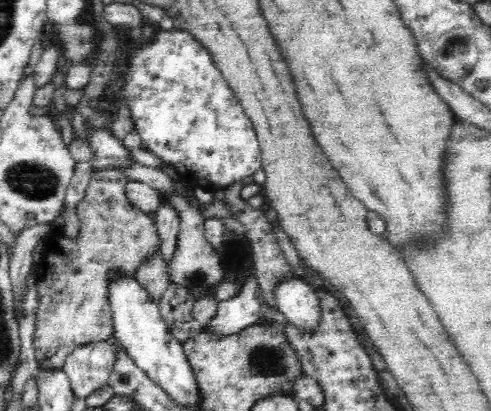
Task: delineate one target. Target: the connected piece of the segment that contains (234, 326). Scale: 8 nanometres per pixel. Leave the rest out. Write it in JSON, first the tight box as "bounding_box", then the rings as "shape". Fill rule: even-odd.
{"bounding_box":[204,275,263,335],"shape":[[[248,275],[230,300],[218,302],[216,315],[207,323],[204,330],[215,335],[238,334],[245,327],[263,322],[260,298],[257,277]]]}

